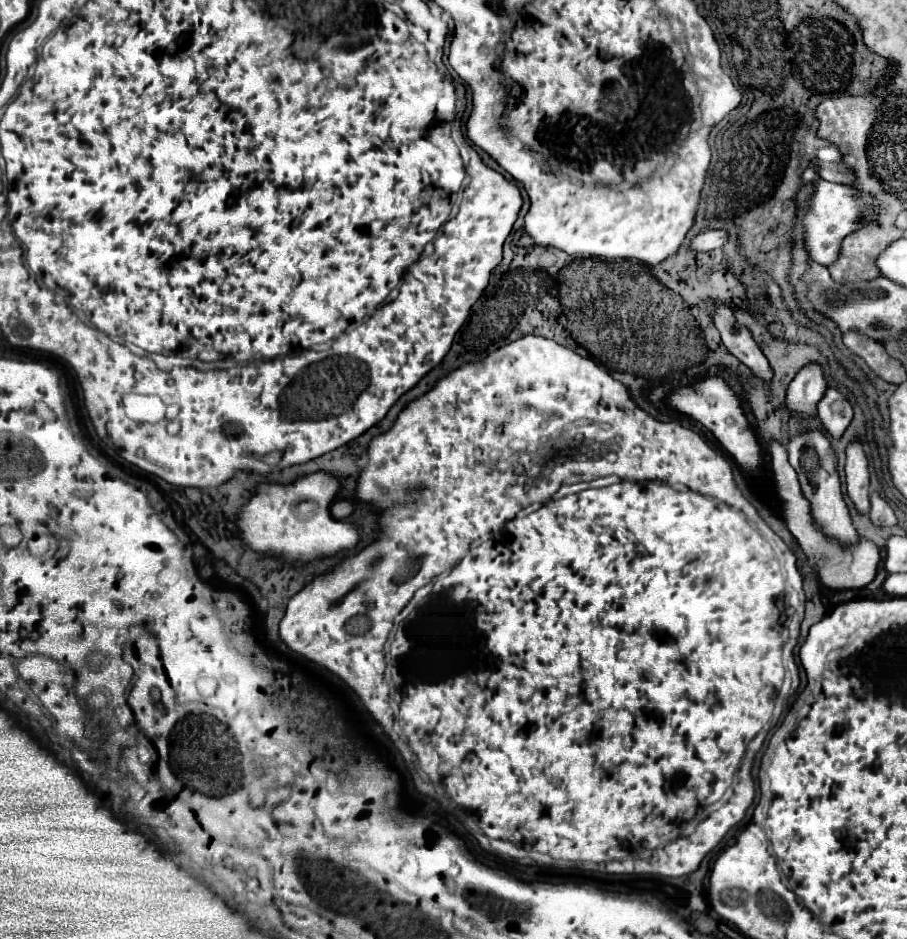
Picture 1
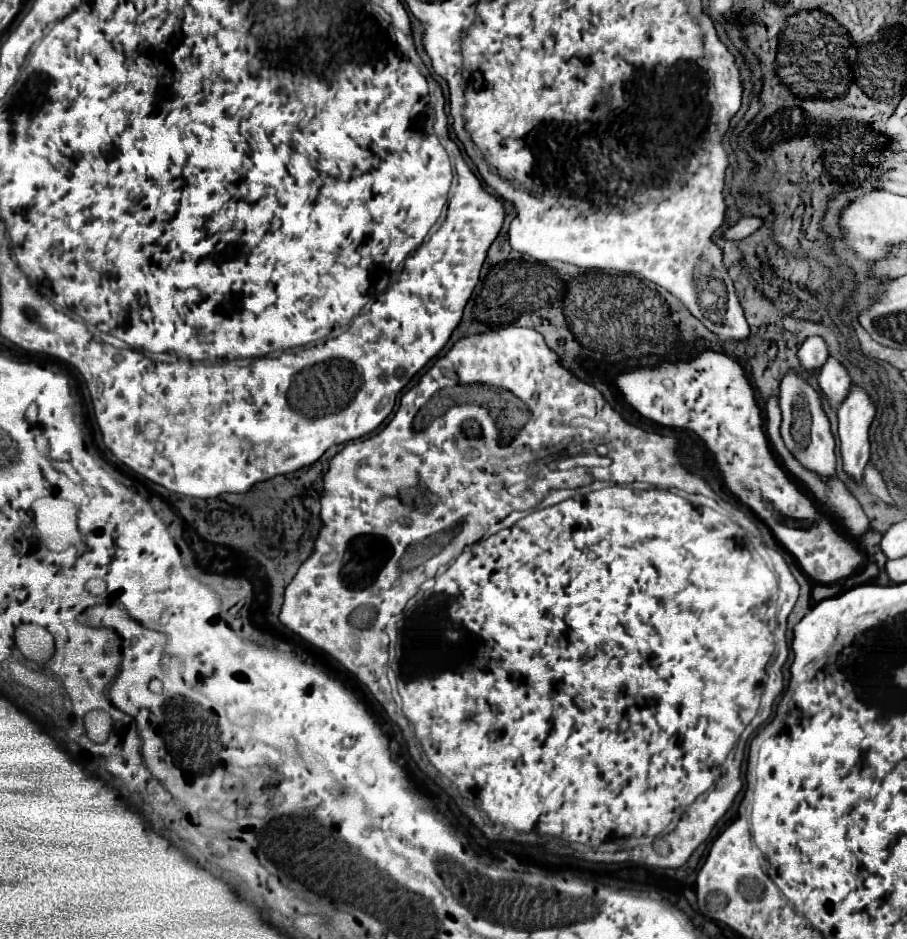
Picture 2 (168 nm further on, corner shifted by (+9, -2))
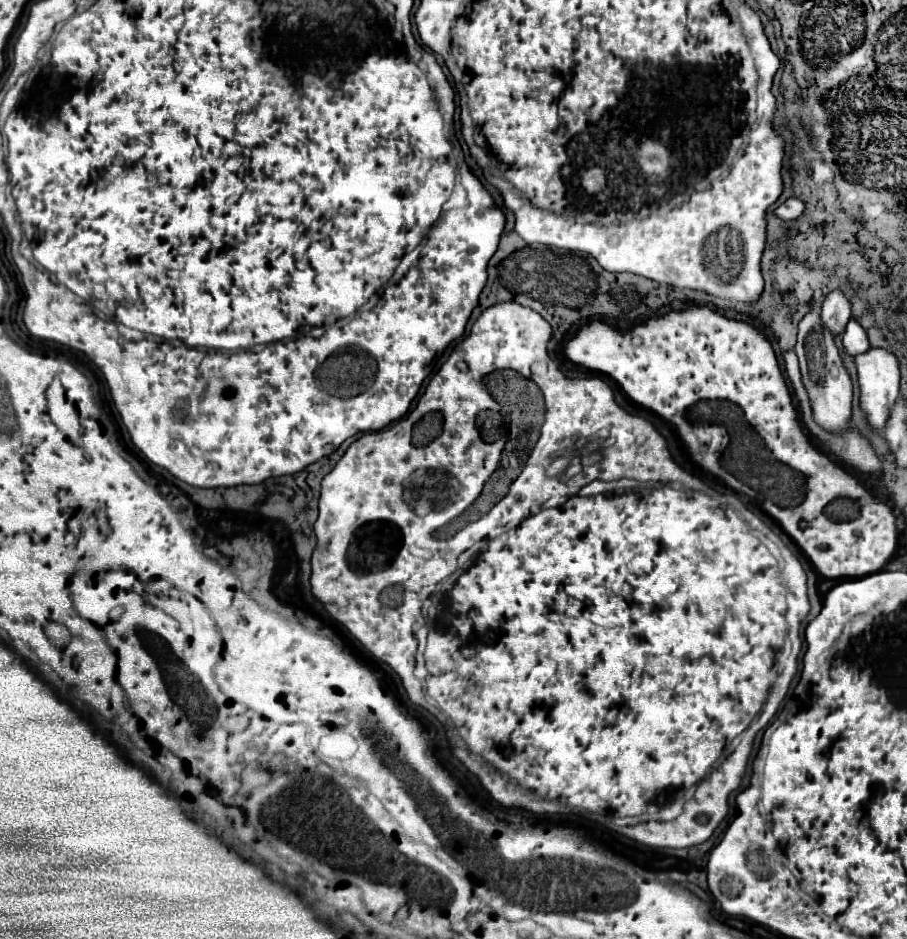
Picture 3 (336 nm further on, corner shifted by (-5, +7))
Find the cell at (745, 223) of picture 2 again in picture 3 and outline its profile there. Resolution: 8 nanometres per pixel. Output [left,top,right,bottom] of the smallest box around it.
[774,197,804,221]

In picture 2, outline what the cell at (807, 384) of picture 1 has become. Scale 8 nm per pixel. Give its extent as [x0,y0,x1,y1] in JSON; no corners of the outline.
[798,336,828,370]

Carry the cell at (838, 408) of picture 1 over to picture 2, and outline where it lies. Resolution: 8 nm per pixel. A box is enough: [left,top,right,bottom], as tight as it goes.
[818,356,852,404]

